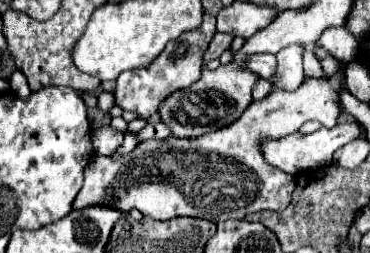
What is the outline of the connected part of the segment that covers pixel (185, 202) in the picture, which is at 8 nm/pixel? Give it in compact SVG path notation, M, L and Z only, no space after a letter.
M338 73L328 81L306 77L300 89L294 93L272 89L272 93L266 99L254 101L252 107L248 107L248 111L244 111L244 115L236 123L230 123L220 131L212 131L198 137L170 135L164 141L148 139L138 143L132 153L118 159L94 155L92 163L88 163L88 167L84 169L84 185L78 191L72 209L104 205L104 207L118 209L120 213L130 213L132 209L138 209L142 215L152 217L156 221L166 221L172 217L196 217L212 223L226 221L226 219L244 219L246 215L264 209L284 211L290 205L292 193L296 189L296 179L280 171L278 167L270 165L262 155L260 143L264 139L282 139L290 133L296 133L302 127L302 123L310 119L320 121L324 127L334 127L340 117L338 89L344 87L342 83L344 83L344 73Z

